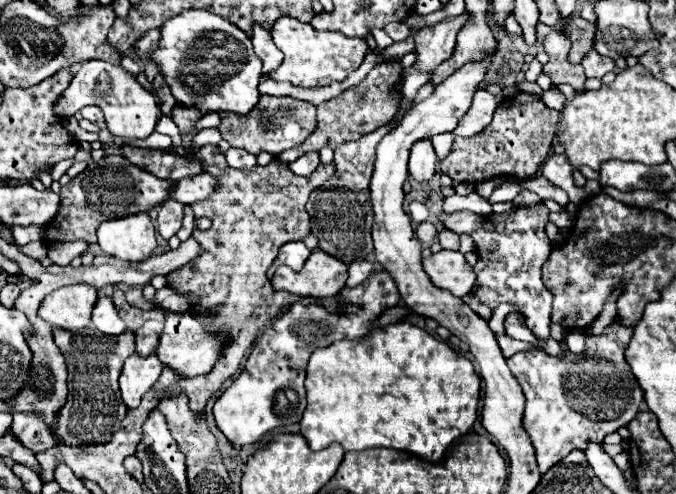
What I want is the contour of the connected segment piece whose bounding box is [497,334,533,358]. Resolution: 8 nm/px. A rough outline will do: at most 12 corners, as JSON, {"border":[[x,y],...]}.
{"border":[[497,334],[505,358],[521,350],[533,348],[531,344],[513,340],[507,334]]}

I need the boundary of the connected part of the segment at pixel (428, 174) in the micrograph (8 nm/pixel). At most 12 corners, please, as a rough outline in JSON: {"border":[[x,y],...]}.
{"border":[[429,140],[411,148],[409,174],[427,182],[437,172],[437,156]]}

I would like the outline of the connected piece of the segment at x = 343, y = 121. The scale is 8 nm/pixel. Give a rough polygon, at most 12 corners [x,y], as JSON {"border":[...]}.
{"border":[[399,62],[317,106],[315,132],[289,164],[387,124],[401,102]]}

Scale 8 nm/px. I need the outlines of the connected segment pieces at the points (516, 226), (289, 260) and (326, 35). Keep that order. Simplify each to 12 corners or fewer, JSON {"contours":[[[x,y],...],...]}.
{"contours":[[[545,204],[507,214],[441,212],[475,242],[473,294],[513,304],[549,338],[541,266],[553,246]],[[303,242],[283,244],[275,266],[301,270],[311,250]],[[279,18],[273,80],[329,86],[357,70],[365,40]]]}

